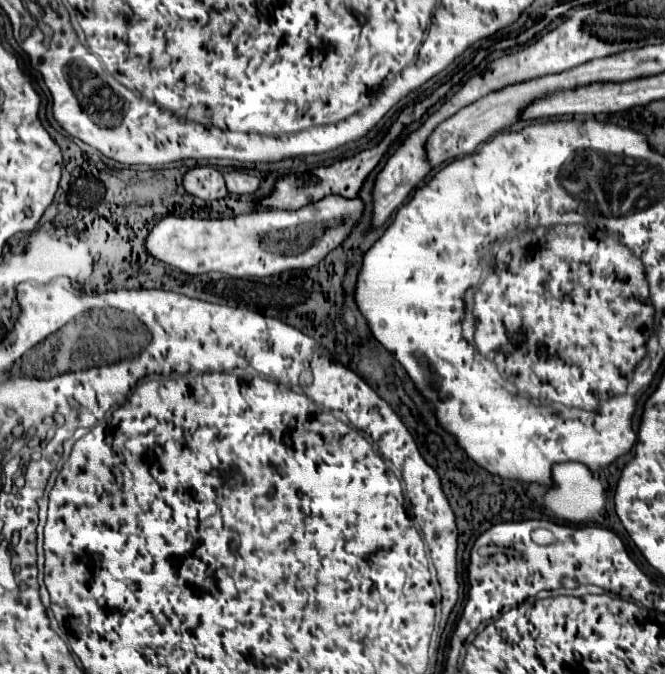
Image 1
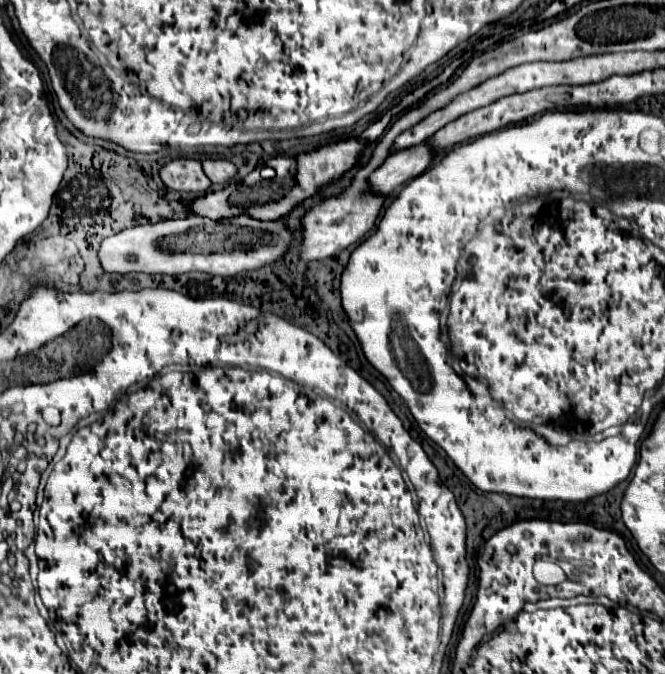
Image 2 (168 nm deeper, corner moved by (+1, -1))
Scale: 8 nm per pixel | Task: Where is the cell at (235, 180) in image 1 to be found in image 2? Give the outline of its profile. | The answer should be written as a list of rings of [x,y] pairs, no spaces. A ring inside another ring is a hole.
[[[203,159],[201,165],[203,165],[205,175],[213,183],[219,183],[219,185],[227,183],[235,175],[235,171],[237,171],[237,167],[231,161],[227,161],[227,159]]]

